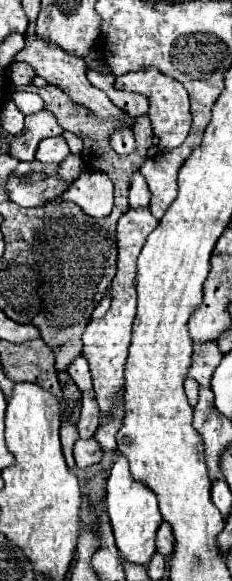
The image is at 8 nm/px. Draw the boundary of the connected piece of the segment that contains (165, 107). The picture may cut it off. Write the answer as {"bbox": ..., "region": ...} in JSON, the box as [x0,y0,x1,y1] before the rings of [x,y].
{"bbox":[115,70,191,150],"region":[[[141,70],[141,72],[129,72],[123,76],[117,76],[115,80],[117,90],[127,90],[127,92],[139,92],[149,98],[148,116],[153,126],[154,135],[159,138],[159,148],[173,150],[185,142],[189,128],[191,128],[191,112],[189,112],[189,96],[187,90],[173,78],[157,72],[157,70]]]}

